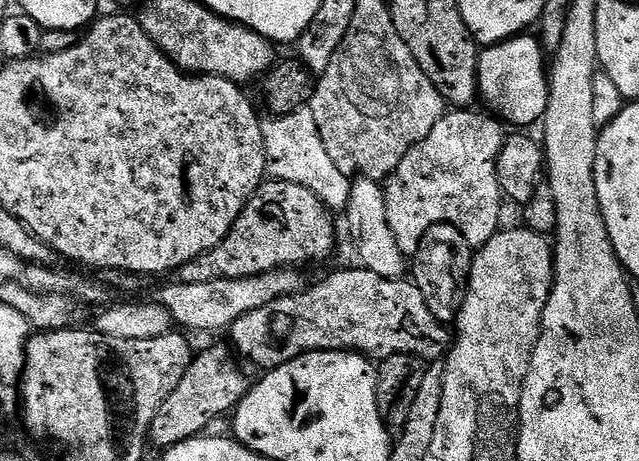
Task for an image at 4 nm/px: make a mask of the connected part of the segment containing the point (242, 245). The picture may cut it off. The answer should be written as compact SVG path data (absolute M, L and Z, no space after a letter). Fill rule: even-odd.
M266 183L245 203L232 230L212 252L180 268L180 283L247 280L265 272L293 270L301 266L297 264L317 264L327 259L337 244L337 232L329 213L330 209L319 197L298 184Z

